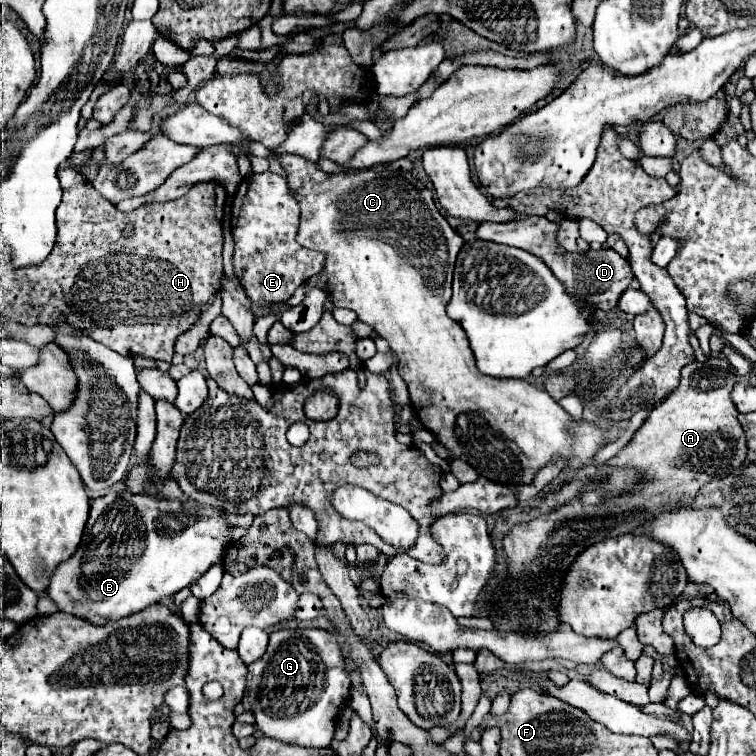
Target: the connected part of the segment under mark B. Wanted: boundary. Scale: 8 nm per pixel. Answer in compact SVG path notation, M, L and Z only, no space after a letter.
M109 491L91 501L91 513L83 531L81 545L75 555L63 561L51 575L47 597L59 611L81 617L93 625L107 625L133 615L163 597L171 597L183 587L197 581L211 565L223 561L229 547L229 527L225 513L213 507L201 507L195 501L185 505L179 501L153 499L149 495L133 495L131 491Z

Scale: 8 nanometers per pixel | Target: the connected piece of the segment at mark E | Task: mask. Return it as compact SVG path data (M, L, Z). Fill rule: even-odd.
M265 171L259 175L249 175L239 183L231 213L231 233L235 239L233 267L239 283L253 303L285 303L301 283L323 271L325 255L301 247L295 241L297 223L299 203L289 191L285 177Z

